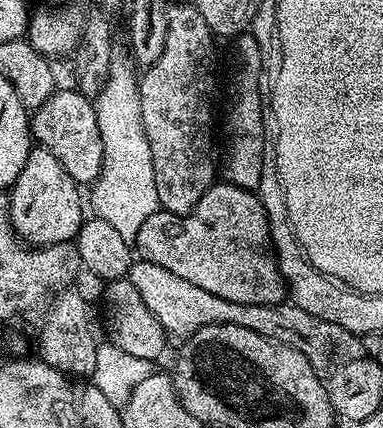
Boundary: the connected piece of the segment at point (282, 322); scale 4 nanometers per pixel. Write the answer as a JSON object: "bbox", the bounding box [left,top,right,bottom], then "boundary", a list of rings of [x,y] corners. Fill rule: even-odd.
{"bbox":[129,259,365,379],"boundary":[[[142,259],[136,260],[132,264],[129,279],[133,283],[133,287],[137,287],[137,292],[141,295],[141,299],[144,300],[145,306],[149,307],[149,311],[157,317],[157,322],[161,323],[161,327],[164,328],[164,335],[167,336],[168,342],[171,343],[187,341],[198,329],[209,327],[210,325],[249,327],[249,331],[257,331],[257,335],[280,341],[297,351],[301,351],[301,355],[305,355],[305,359],[309,359],[315,374],[324,379],[331,378],[337,371],[341,371],[341,367],[345,367],[348,363],[353,363],[353,359],[361,359],[365,356],[365,349],[363,349],[364,338],[360,334],[345,331],[345,327],[337,327],[337,323],[329,323],[325,319],[317,319],[317,315],[309,315],[309,311],[297,307],[294,303],[281,305],[233,303],[229,299],[221,299],[221,295],[213,295],[210,291],[205,291],[193,283],[188,283],[186,279],[173,275],[173,271],[165,271],[165,267],[157,267],[157,263],[149,263]]]}

